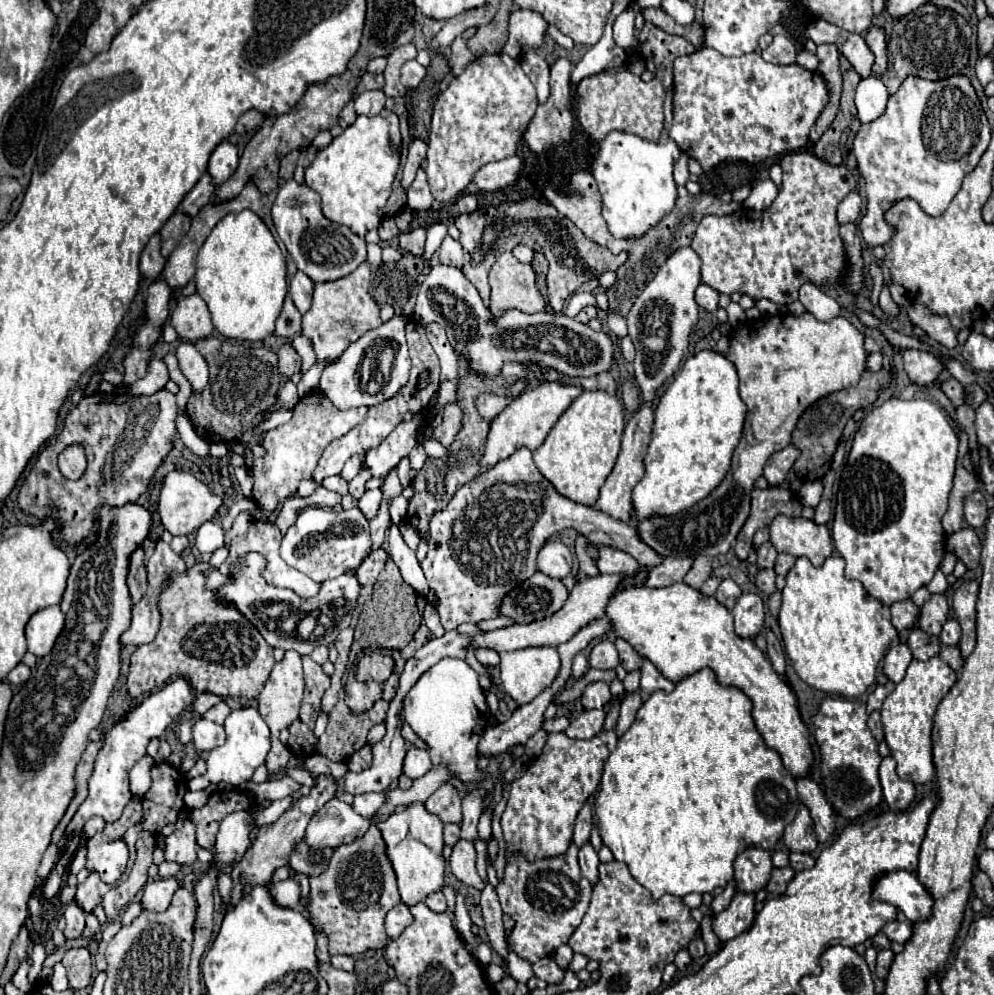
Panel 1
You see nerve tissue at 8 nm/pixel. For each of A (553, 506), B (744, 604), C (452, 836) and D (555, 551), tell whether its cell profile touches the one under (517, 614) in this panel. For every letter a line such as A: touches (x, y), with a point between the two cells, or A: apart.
A: touches (512, 589)
B: apart
C: apart
D: touches (549, 575)

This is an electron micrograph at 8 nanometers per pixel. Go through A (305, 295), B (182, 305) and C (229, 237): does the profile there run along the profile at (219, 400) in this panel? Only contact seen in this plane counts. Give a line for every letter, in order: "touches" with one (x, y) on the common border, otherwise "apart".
A: apart
B: touches (201, 338)
C: touches (243, 341)

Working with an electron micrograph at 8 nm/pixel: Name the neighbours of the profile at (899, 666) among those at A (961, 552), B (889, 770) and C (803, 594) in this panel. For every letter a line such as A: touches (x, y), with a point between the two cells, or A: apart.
A: apart
B: apart
C: touches (885, 656)

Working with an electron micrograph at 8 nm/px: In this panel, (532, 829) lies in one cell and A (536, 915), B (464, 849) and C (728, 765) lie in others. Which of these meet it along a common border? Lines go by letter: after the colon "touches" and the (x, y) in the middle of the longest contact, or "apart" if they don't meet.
A: touches (539, 858)
B: apart
C: touches (603, 767)

